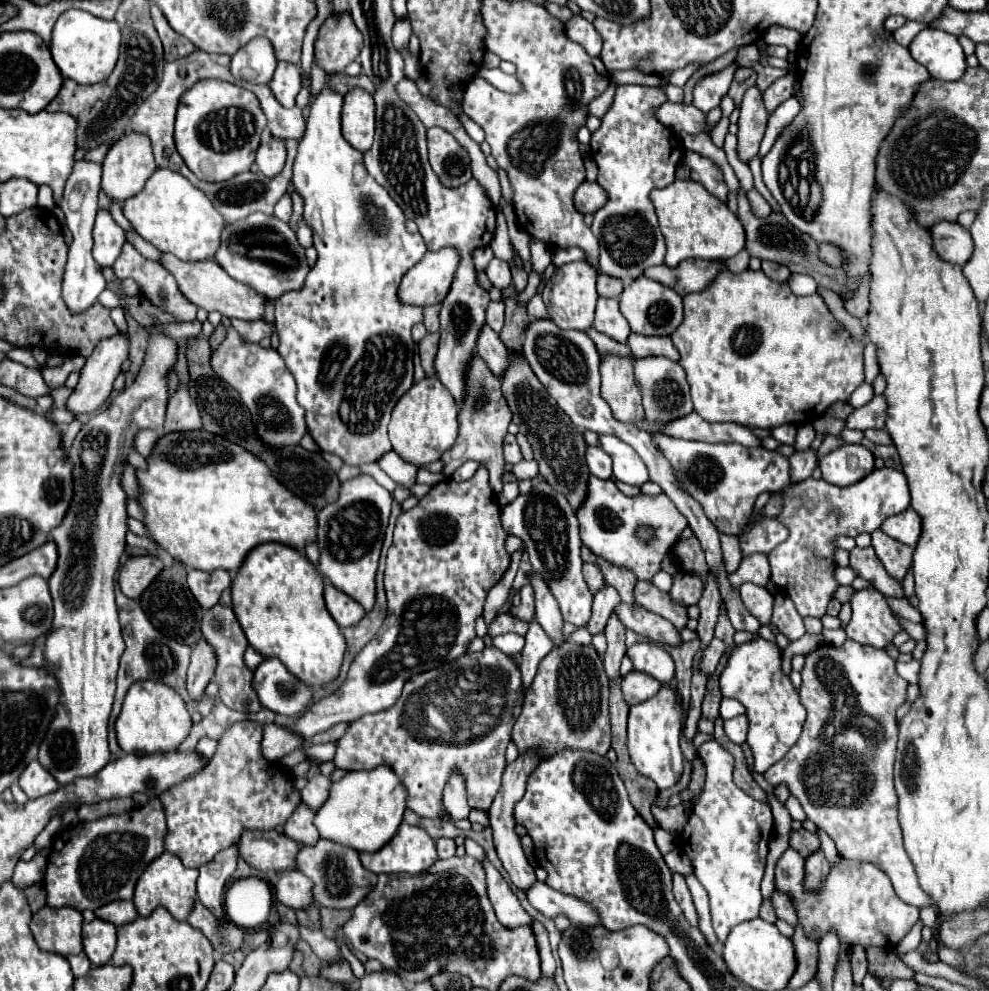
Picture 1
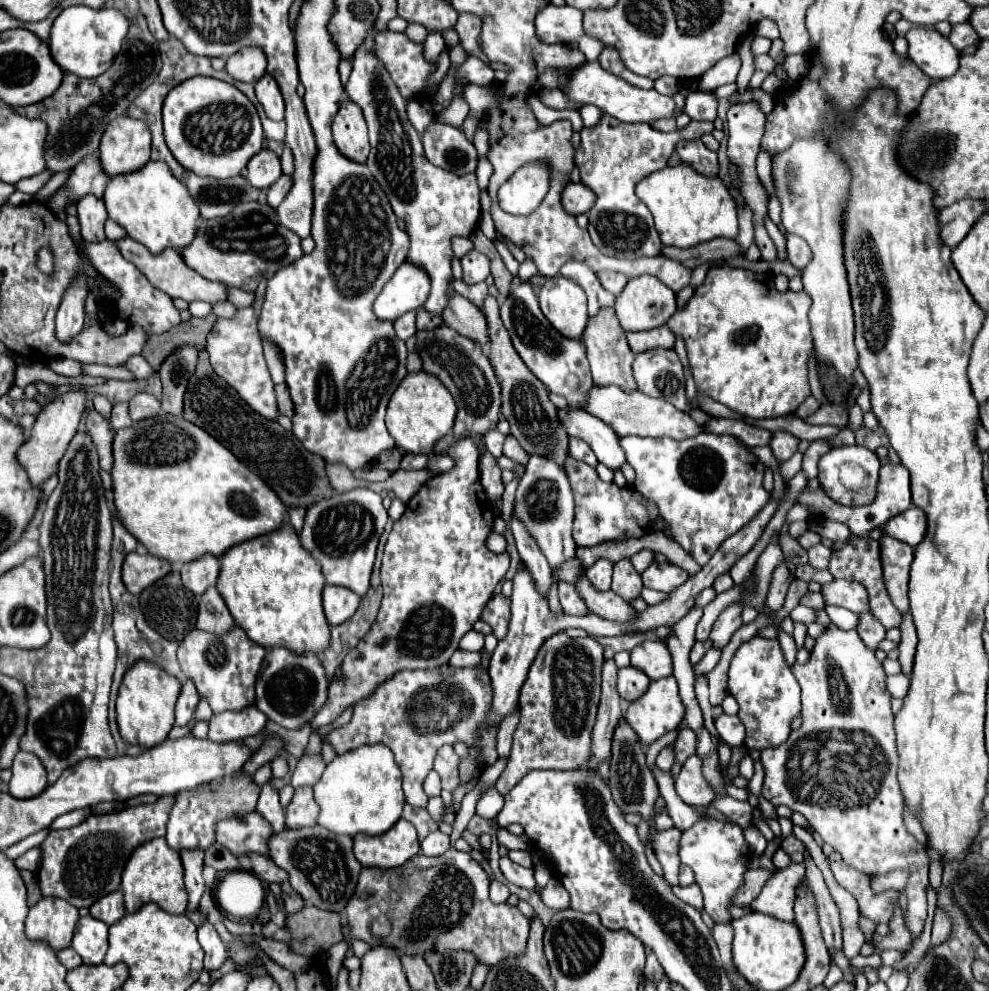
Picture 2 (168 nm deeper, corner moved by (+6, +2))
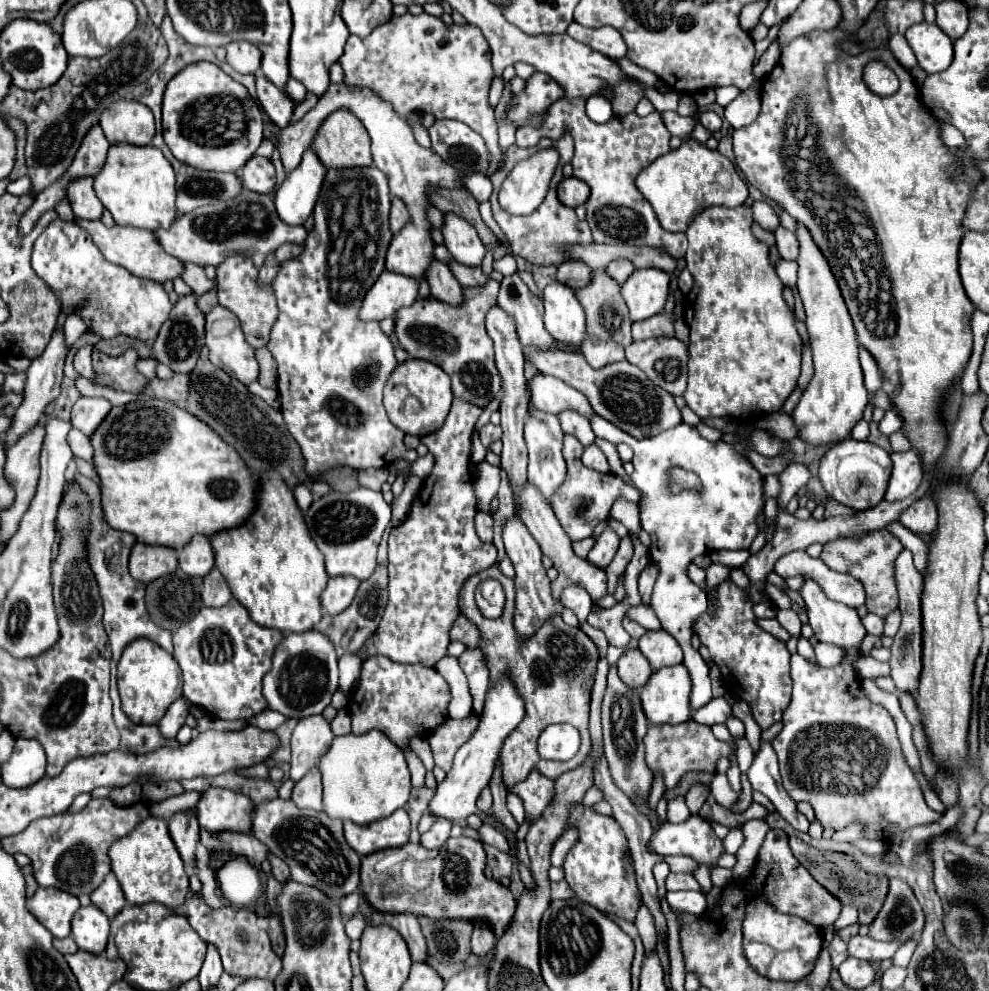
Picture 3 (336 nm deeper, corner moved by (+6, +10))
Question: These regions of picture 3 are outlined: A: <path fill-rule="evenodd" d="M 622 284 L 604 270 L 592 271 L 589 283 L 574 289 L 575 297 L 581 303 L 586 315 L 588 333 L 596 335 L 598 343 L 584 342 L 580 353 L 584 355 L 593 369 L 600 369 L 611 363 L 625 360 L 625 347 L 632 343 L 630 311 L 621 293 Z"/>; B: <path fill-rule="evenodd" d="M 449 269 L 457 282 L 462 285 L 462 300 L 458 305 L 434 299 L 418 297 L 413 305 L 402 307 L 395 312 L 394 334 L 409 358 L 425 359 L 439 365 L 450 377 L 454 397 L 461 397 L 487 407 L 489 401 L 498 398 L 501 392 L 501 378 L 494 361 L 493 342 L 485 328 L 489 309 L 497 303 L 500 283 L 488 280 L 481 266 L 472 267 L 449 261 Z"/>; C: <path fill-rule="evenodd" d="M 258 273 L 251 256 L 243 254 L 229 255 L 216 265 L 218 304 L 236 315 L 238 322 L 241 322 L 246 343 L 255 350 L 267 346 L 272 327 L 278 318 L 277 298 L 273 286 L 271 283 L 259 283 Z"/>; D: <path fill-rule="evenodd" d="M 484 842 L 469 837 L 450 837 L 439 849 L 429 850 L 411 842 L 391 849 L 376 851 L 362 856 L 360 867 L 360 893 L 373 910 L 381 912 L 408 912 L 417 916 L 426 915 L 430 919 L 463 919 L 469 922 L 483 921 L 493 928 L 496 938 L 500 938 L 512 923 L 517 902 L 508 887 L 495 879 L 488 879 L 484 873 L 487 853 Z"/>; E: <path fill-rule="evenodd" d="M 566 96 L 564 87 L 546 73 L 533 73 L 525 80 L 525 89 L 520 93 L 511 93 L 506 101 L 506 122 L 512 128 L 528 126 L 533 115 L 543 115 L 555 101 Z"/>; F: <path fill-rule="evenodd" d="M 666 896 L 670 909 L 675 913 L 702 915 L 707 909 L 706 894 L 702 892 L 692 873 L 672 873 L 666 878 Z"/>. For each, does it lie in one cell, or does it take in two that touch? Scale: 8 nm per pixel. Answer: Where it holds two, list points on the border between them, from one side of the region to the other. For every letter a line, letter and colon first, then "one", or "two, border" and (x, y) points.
A: one
B: two, border (488, 280), (479, 285), (462, 286)
C: one
D: one
E: one
F: two, border (701, 891), (677, 889), (667, 892)

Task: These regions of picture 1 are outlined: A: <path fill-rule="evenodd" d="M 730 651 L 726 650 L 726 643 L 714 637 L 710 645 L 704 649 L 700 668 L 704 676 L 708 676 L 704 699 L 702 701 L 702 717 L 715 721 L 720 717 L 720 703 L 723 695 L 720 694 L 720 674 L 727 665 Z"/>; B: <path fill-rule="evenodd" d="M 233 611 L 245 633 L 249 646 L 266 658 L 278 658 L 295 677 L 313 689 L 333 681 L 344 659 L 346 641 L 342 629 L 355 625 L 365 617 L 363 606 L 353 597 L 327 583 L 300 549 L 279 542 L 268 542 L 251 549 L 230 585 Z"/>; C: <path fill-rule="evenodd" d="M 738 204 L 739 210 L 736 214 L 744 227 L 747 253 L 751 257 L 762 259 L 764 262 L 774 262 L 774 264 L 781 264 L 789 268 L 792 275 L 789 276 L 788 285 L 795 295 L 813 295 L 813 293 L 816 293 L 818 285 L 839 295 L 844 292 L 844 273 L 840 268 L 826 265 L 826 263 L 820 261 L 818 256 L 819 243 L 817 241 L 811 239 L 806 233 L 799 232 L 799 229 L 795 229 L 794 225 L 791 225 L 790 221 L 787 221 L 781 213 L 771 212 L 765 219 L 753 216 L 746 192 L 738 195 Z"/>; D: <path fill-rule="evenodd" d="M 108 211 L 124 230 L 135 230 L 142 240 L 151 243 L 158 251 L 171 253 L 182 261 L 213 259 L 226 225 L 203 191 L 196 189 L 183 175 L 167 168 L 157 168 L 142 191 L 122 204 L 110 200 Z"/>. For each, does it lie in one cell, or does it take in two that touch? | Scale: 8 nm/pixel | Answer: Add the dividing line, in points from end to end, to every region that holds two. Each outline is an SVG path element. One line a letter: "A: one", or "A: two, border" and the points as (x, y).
A: two, border (727, 651), (718, 660), (714, 671), (708, 676)
B: two, border (327, 583), (323, 587), (324, 603), (330, 616), (341, 630)
C: two, border (792, 274), (808, 274), (818, 284)
D: two, border (121, 204), (121, 212), (133, 229)

